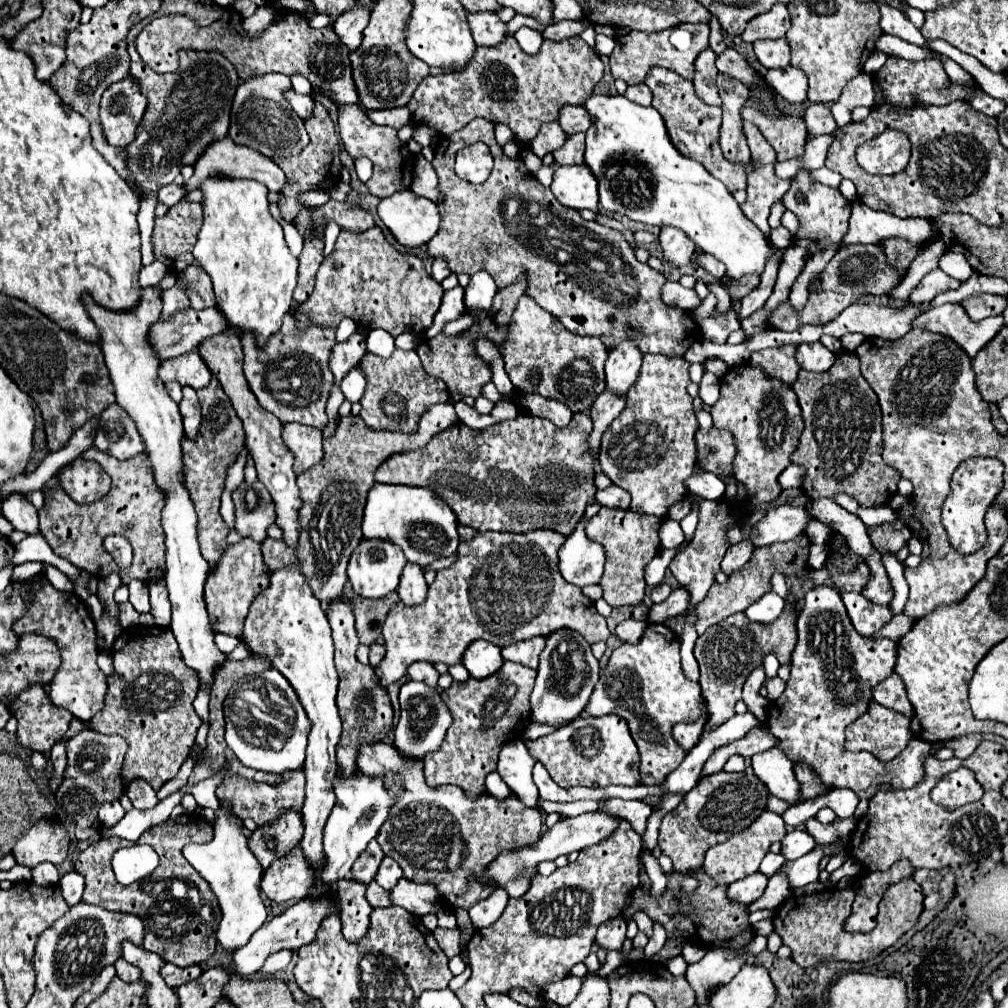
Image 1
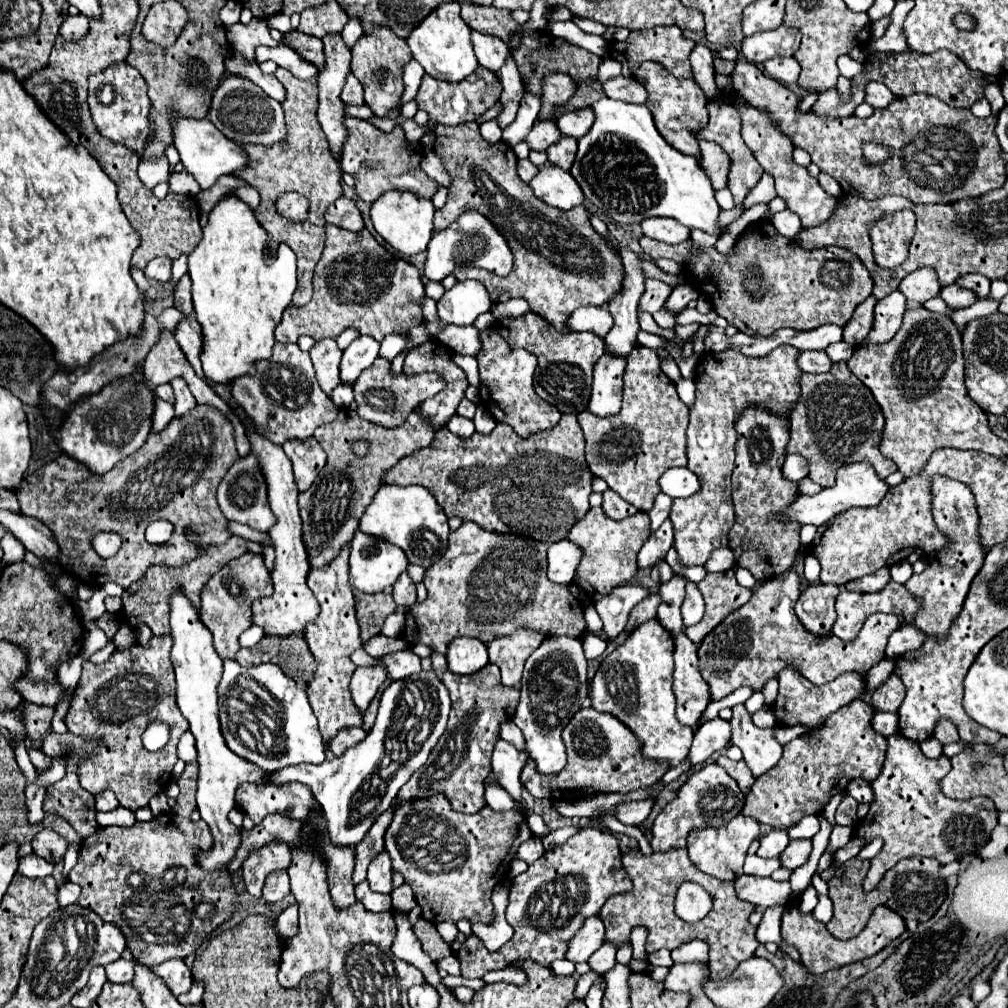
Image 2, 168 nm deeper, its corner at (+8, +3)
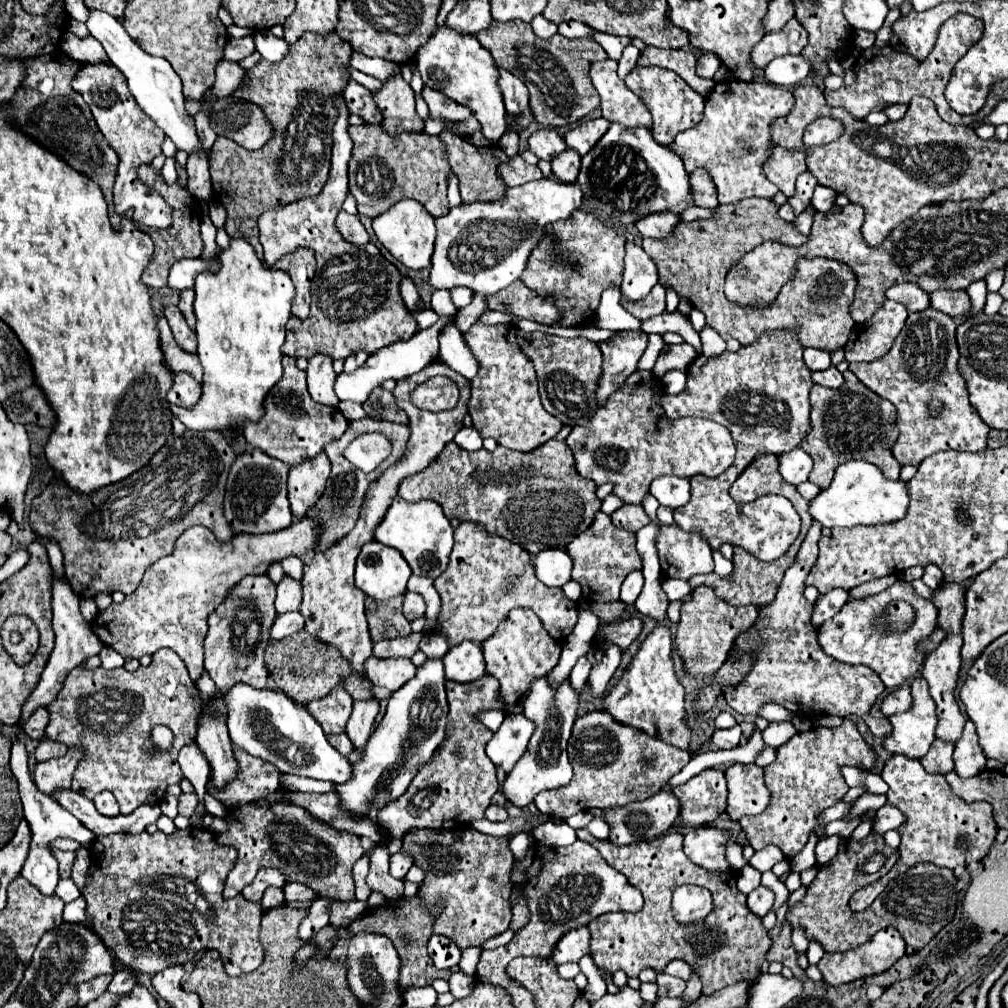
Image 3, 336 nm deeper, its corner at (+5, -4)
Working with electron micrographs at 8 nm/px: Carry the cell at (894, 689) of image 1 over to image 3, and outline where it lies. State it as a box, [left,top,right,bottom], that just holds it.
[881,686,911,718]

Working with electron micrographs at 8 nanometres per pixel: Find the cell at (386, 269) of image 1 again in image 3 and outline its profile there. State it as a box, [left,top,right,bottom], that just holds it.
[259,94,419,360]

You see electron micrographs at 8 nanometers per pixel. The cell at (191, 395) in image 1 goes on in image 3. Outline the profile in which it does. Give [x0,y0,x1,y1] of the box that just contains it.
[167,372,201,408]

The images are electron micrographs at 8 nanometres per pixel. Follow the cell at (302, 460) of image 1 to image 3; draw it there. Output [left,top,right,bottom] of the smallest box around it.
[289,452,331,518]

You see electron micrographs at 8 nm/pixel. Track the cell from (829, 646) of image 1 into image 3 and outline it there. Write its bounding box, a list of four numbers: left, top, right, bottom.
[811,590,849,628]

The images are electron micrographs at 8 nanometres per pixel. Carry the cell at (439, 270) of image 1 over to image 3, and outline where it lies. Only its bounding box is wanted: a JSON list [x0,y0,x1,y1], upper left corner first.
[429,178,581,332]

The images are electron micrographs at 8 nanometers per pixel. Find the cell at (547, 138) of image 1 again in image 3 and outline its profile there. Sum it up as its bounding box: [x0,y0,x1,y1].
[529,128,565,160]

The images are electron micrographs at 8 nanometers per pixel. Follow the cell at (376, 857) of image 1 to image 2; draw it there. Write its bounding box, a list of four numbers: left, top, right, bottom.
[354,663,520,885]

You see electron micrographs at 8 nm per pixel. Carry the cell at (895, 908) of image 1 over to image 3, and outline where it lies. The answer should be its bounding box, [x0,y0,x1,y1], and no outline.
[817,928,905,986]

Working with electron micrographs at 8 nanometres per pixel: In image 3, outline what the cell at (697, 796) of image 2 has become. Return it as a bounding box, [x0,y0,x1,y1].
[673,768,727,828]

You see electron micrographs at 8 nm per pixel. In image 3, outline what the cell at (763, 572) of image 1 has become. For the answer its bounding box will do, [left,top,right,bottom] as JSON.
[675,586,759,678]

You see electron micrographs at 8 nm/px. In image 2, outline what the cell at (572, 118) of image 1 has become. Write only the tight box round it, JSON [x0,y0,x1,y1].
[556,107,594,139]

